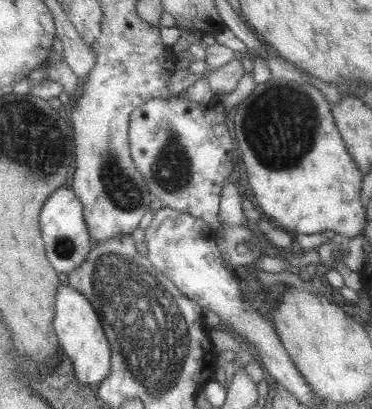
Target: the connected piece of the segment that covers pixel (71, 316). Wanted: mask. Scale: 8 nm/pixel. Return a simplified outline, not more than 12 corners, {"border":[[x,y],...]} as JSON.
{"border":[[60,284],[52,327],[77,383],[108,375],[110,346],[88,300]]}

